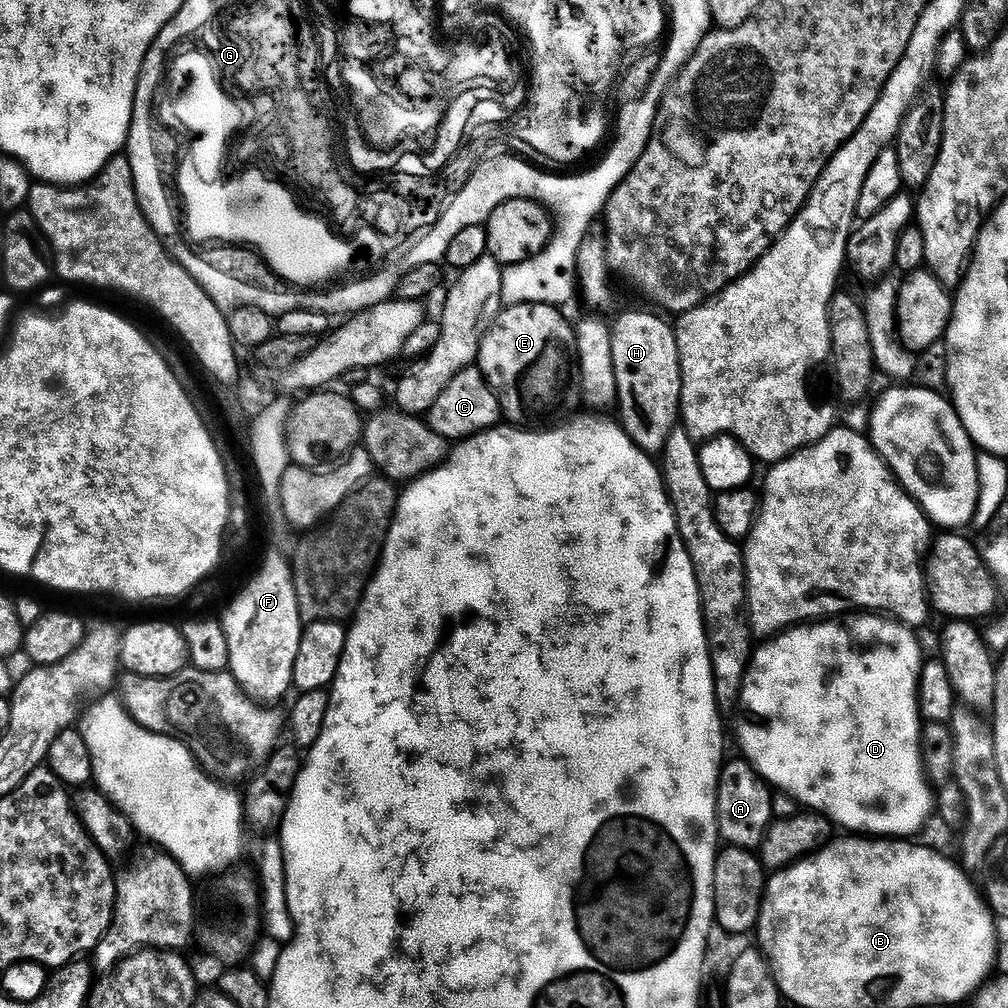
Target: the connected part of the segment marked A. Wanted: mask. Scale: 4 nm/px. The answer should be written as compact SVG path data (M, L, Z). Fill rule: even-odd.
M743 758L730 760L721 767L720 784L716 787L716 827L718 836L725 845L733 848L756 850L759 849L760 843L764 841L764 836L768 832L768 825L773 823L774 820L774 815L772 816L772 795L774 795L774 792L768 781L763 780L747 760Z

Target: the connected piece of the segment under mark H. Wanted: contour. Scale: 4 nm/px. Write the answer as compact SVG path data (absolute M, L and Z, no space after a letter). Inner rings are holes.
M652 312L622 313L616 324L611 325L611 333L619 423L625 434L643 452L660 454L663 453L670 434L678 428L682 382L676 329L663 320L663 315ZM637 402L640 408L636 408Z

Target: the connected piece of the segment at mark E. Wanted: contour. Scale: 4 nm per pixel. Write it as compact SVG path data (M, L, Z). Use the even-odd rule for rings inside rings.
M533 302L529 304L510 305L499 312L485 330L484 337L481 339L480 354L478 359L478 367L482 375L487 378L488 384L492 387L496 394L496 403L500 406L503 419L512 426L559 426L569 419L568 416L576 407L580 408L581 401L581 385L580 385L580 362L577 359L576 350L576 328L574 324L563 316L561 309L555 304L546 304L543 302Z

